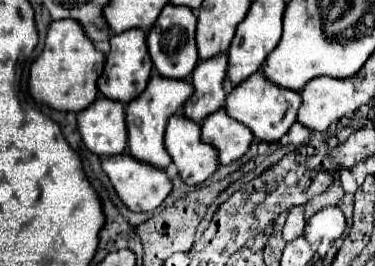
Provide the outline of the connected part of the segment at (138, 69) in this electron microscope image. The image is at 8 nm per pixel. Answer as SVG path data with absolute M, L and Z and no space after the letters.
M127 30L125 34L117 34L111 38L111 52L107 56L105 62L105 70L97 80L97 88L99 92L109 98L109 100L117 100L117 102L131 102L133 98L137 98L151 76L153 64L149 62L149 52L145 50L145 32L143 30Z

